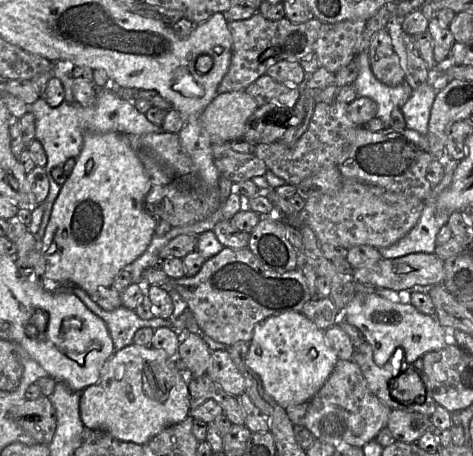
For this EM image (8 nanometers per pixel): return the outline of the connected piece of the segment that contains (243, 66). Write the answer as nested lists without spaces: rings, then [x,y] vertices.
[[[260,12],[245,20],[229,21],[228,28],[233,38],[230,67],[217,88],[218,93],[245,91],[259,77],[266,74],[273,64],[282,61],[299,62],[313,53],[322,22],[312,18],[304,23],[293,23],[287,18],[266,19]]]

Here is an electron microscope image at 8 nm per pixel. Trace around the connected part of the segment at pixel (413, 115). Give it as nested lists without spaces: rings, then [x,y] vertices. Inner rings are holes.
[[[424,84],[412,92],[408,101],[400,108],[407,129],[427,135],[431,108],[437,93],[438,91],[430,84]]]

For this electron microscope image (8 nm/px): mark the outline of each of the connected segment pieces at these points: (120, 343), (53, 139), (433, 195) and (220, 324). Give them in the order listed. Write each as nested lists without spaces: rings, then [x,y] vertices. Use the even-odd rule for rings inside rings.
[[[44,280],[43,286],[52,292],[76,295],[91,312],[105,322],[112,338],[115,352],[132,345],[134,334],[141,328],[170,328],[169,319],[155,317],[144,320],[139,318],[134,310],[125,308],[123,305],[113,311],[105,311],[92,301],[89,295],[79,287],[60,287],[60,283],[51,280]]]
[[[105,87],[97,88],[96,102],[88,108],[79,104],[71,105],[66,99],[58,107],[51,107],[44,98],[39,98],[30,105],[30,111],[36,121],[35,138],[42,144],[47,156],[44,169],[48,175],[52,169],[63,166],[68,159],[78,157],[87,134],[118,132],[125,135],[143,135],[162,132],[161,127],[151,123],[132,102],[121,98],[113,89]]]
[[[447,158],[442,180],[430,191],[424,200],[424,208],[417,224],[395,244],[378,248],[383,259],[394,259],[412,253],[433,253],[436,235],[443,225],[446,225],[448,215],[437,209],[439,195],[451,184],[457,160]]]
[[[248,247],[241,249],[223,248],[218,254],[204,261],[199,272],[192,277],[170,279],[163,287],[175,289],[188,305],[188,311],[201,332],[216,342],[232,346],[237,342],[250,342],[255,325],[260,321],[285,312],[301,313],[312,295],[299,268],[287,272],[277,272],[266,268]]]

